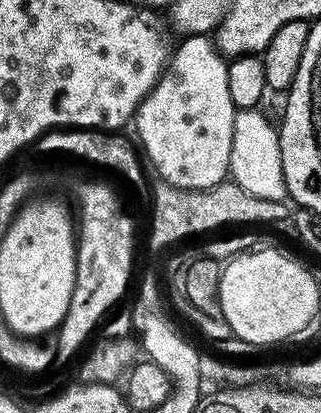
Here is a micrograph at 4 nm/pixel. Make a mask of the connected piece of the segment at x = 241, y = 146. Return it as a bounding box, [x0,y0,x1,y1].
[229,108,286,201]

